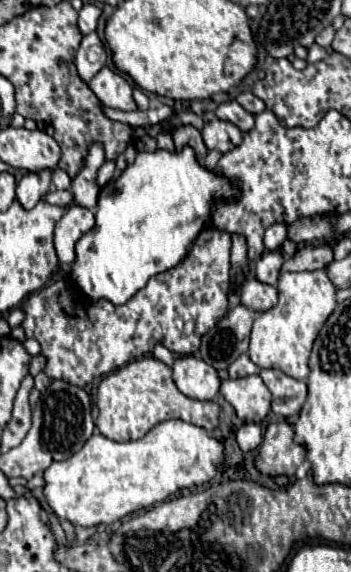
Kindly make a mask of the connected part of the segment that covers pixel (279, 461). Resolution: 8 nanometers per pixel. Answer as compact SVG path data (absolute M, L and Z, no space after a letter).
M276 422L276 424L270 424L264 432L264 438L262 438L262 444L258 448L258 456L254 460L254 466L262 472L262 474L268 474L268 476L294 476L296 468L306 460L306 450L304 446L296 444L294 442L294 430L288 422Z

